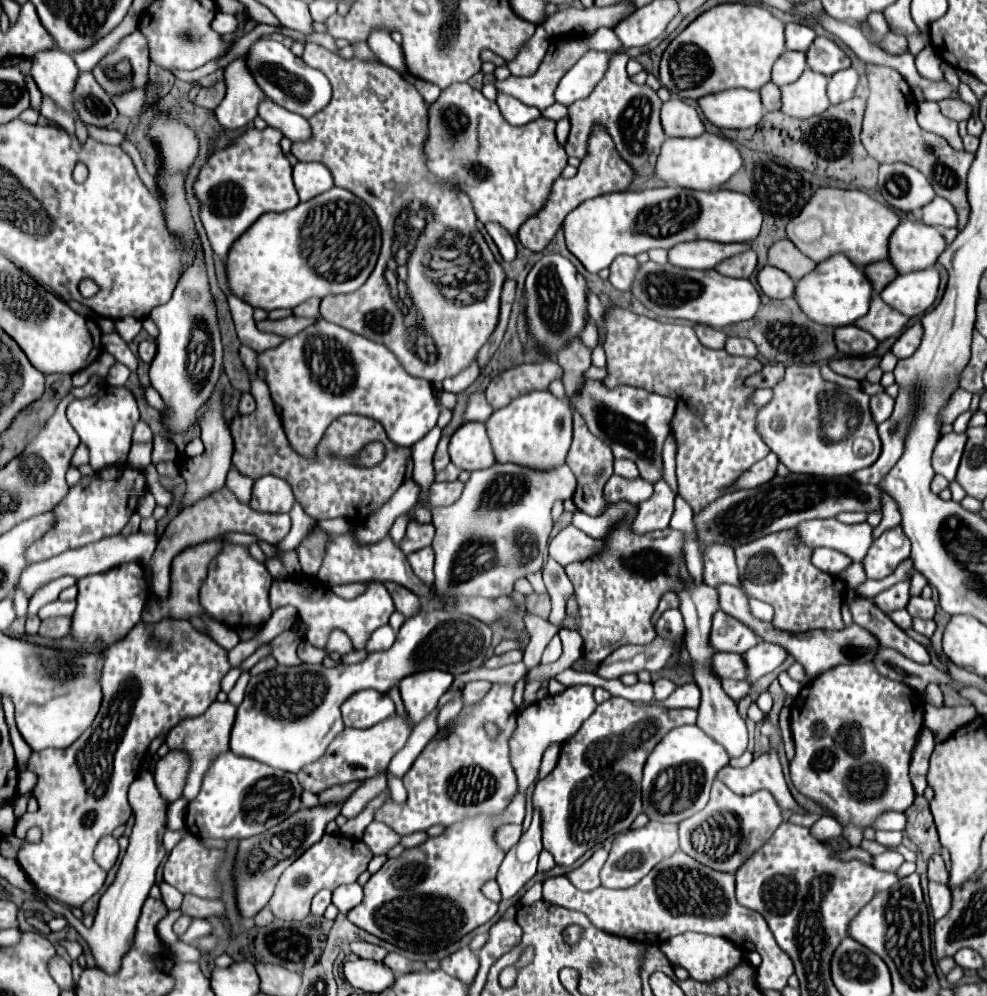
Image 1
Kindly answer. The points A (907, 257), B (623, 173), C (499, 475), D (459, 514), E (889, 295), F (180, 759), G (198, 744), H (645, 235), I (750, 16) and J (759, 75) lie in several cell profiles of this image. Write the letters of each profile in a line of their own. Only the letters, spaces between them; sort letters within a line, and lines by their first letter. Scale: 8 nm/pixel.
A
B
C D
E
F
G
H
I J

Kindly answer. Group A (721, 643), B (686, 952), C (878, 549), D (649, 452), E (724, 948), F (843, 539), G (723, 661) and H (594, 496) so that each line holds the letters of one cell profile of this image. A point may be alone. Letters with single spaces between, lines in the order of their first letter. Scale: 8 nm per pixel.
A
B E
C
D
F
G
H

